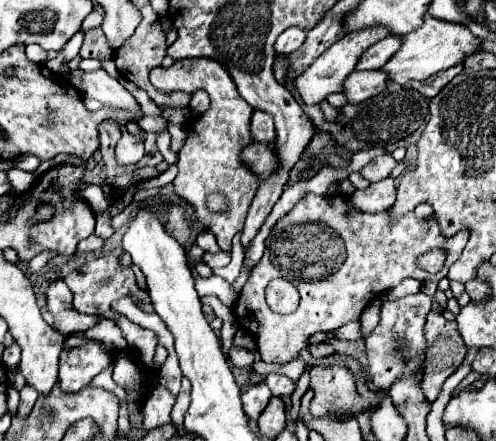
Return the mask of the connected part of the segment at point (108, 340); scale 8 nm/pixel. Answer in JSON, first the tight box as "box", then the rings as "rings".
{"box":[85,319,127,348],"rings":[[[103,319],[91,327],[91,329],[86,330],[85,337],[87,339],[102,341],[110,348],[127,348],[127,342],[125,341],[121,330],[109,319]]]}

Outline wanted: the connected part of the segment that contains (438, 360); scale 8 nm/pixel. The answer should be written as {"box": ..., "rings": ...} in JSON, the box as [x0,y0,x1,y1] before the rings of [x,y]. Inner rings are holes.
{"box":[423,313,467,401],"rings":[[[441,313],[427,315],[425,337],[429,343],[427,369],[423,375],[423,393],[427,401],[435,401],[443,381],[461,365],[467,345],[455,321],[447,321]]]}

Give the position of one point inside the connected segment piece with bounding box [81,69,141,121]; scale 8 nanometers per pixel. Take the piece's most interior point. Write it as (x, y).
(99, 85)

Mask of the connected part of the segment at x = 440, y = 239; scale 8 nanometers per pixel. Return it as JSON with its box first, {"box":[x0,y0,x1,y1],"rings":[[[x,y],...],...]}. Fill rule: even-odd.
{"box":[233,195,467,363],"rings":[[[307,195],[273,227],[265,243],[265,255],[245,283],[233,313],[241,327],[255,333],[265,363],[287,363],[307,345],[313,333],[333,331],[349,321],[357,321],[379,293],[399,285],[405,277],[437,283],[459,259],[465,245],[467,231],[445,237],[435,219],[421,221],[413,213],[407,213],[397,225],[389,225],[385,213],[369,215],[355,211],[349,197]],[[437,247],[445,251],[445,265],[443,271],[431,275],[417,265],[417,259]],[[297,275],[313,275],[313,279]],[[275,277],[293,281],[301,291],[301,303],[293,315],[273,313],[265,303],[265,287]]]}

